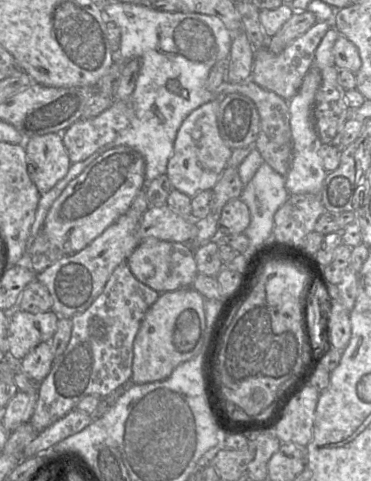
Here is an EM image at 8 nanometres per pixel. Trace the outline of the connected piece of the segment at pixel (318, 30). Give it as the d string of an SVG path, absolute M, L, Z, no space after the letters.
M332 21L316 22L309 30L296 38L278 54L272 53L267 47L255 50L250 79L260 87L275 92L284 100L291 100L297 94L306 73L314 63L315 51L318 45L331 27Z

